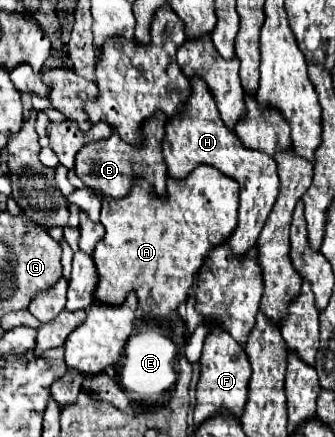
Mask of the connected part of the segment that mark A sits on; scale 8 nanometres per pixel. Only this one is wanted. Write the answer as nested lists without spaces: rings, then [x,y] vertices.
[[[197,165],[197,169],[193,169],[193,173],[189,173],[183,179],[175,179],[175,177],[167,177],[167,191],[165,195],[157,195],[155,189],[149,185],[149,181],[145,181],[143,177],[133,177],[131,181],[131,193],[121,197],[121,199],[113,199],[113,197],[103,197],[103,207],[101,207],[101,223],[105,227],[105,237],[97,243],[95,251],[93,251],[93,261],[95,267],[99,271],[99,285],[95,291],[95,299],[97,301],[105,301],[105,293],[127,293],[131,289],[137,291],[137,299],[139,299],[139,311],[143,317],[153,317],[153,319],[165,319],[171,315],[171,311],[175,311],[187,297],[189,297],[189,287],[193,285],[195,273],[199,271],[207,251],[213,245],[219,245],[221,241],[227,241],[229,235],[233,233],[235,225],[237,225],[237,207],[239,207],[239,185],[237,181],[233,181],[233,177],[225,177],[225,173],[213,169],[211,165]]]

